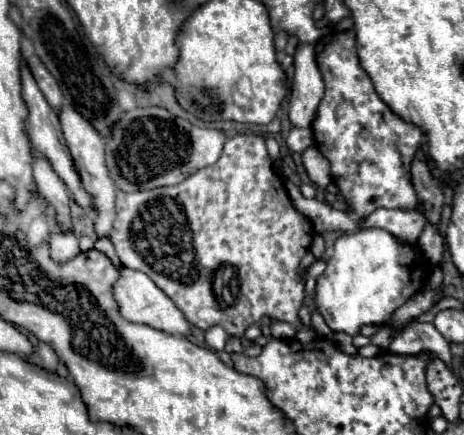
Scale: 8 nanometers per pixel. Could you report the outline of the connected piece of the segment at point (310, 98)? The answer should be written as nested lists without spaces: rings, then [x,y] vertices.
[[[304,44],[294,54],[294,84],[290,96],[290,122],[298,128],[310,128],[316,118],[316,106],[324,96],[324,82],[314,60],[314,46]]]

